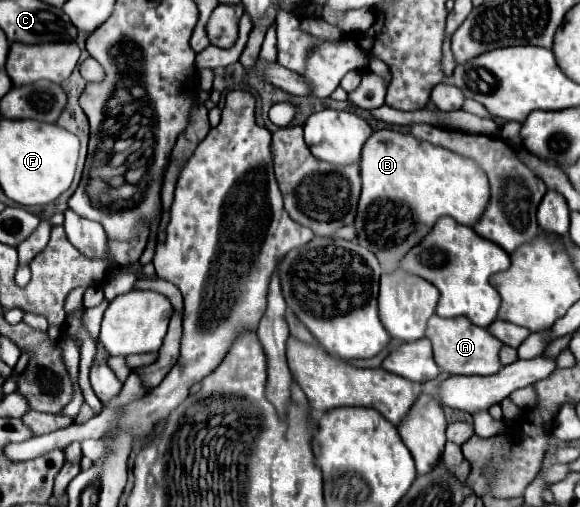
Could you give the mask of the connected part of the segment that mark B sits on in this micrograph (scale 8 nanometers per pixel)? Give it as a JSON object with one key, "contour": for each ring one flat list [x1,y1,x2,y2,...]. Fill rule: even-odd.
{"contour":[[376,130,364,144,360,156,362,194,358,202,358,242,376,254,390,272,400,258,426,236,440,216,452,216,470,226,488,206,490,184,482,168,468,156,436,146,396,130]]}

